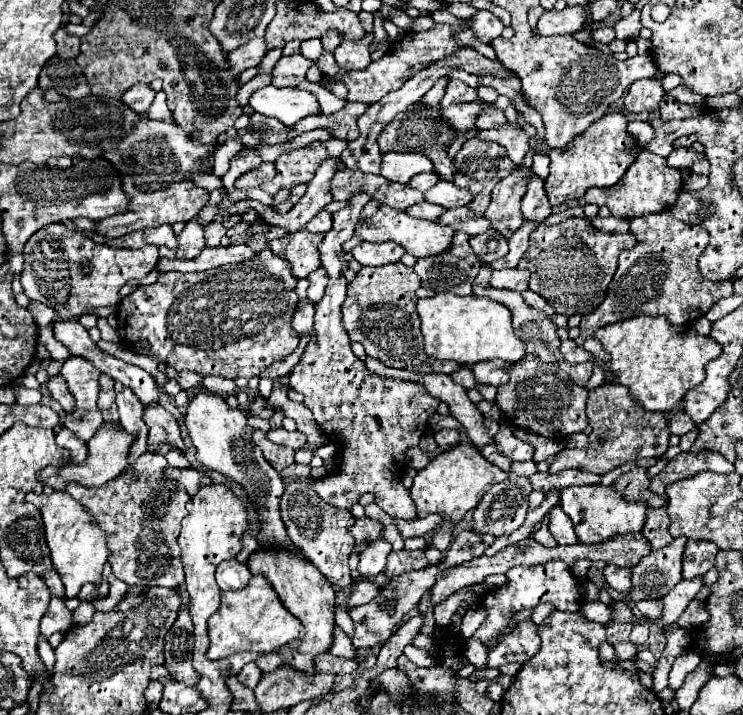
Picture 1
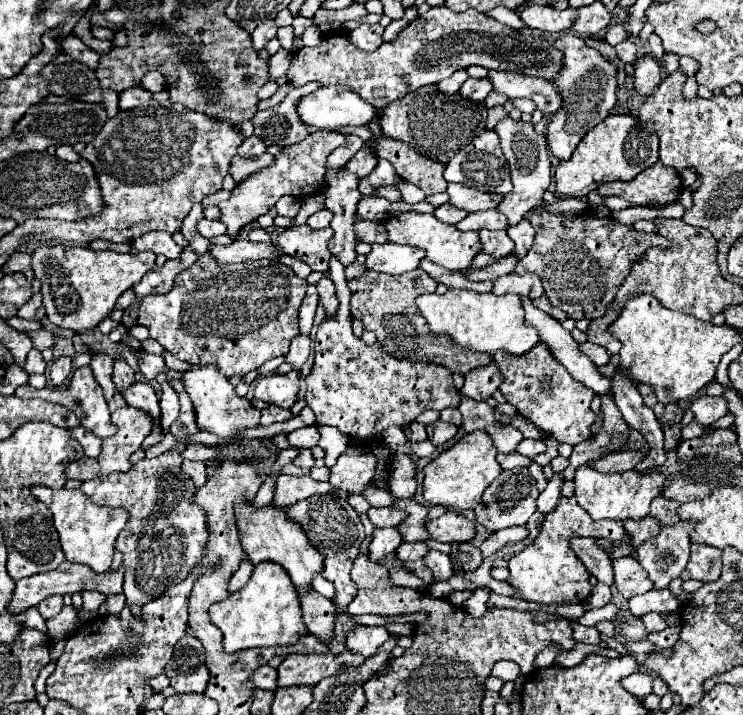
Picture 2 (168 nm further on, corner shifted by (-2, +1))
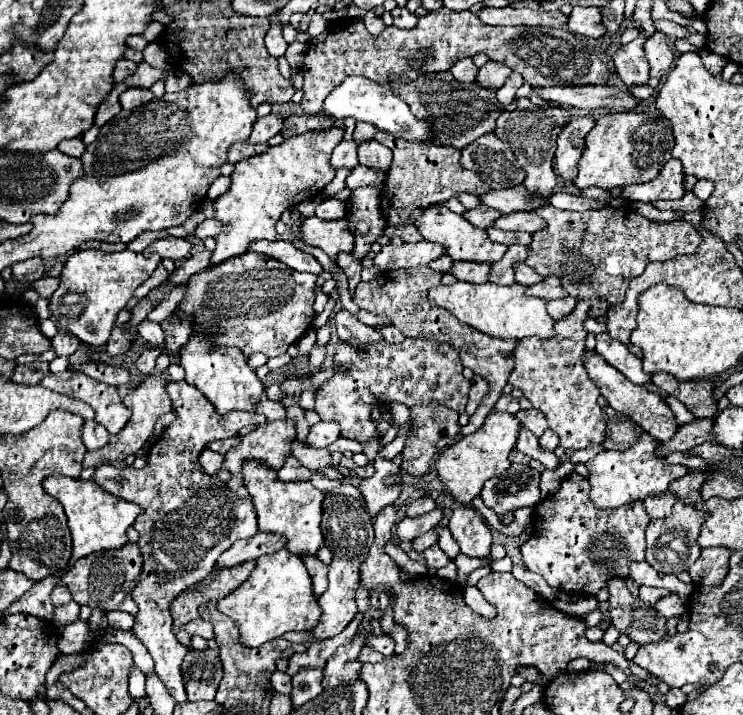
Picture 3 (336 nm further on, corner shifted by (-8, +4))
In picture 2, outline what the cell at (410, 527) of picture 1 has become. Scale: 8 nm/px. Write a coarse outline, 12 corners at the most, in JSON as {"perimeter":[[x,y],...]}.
{"perimeter":[[455,510],[427,522],[439,542],[471,542],[475,522]]}

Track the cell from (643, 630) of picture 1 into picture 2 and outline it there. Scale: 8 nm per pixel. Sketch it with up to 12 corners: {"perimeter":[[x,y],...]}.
{"perimeter":[[657,612],[645,614],[647,632],[659,632],[667,628],[663,616]]}

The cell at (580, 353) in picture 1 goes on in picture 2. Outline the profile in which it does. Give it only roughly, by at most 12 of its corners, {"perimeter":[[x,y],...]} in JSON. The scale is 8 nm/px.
{"perimeter":[[593,342],[581,344],[585,352],[597,366],[609,362],[609,352]]}

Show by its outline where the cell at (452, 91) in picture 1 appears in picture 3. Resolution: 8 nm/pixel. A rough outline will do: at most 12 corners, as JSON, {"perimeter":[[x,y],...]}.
{"perimeter":[[489,61],[479,69],[477,83],[499,89],[511,75],[509,67]]}

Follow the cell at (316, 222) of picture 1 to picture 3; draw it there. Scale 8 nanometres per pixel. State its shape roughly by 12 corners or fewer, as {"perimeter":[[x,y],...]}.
{"perimeter":[[339,199],[317,205],[315,217],[333,221],[347,215],[347,205]]}

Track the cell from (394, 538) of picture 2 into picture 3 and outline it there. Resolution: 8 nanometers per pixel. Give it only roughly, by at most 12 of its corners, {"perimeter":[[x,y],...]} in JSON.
{"perimeter":[[441,509],[397,523],[399,543],[413,541],[439,525]]}

